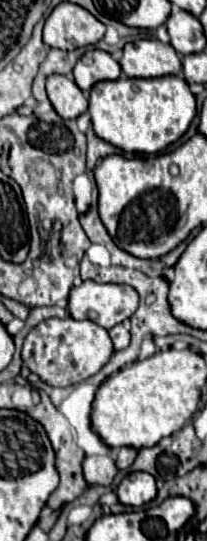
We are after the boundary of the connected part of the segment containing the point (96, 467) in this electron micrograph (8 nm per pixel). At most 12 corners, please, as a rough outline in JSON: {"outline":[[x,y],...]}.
{"outline":[[111,453],[89,455],[83,475],[89,485],[111,485],[117,465]]}

